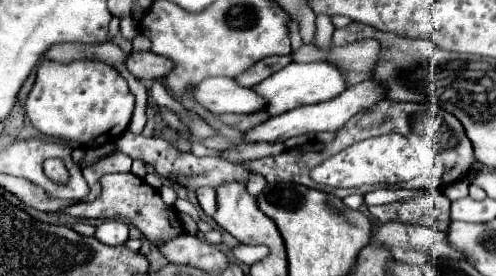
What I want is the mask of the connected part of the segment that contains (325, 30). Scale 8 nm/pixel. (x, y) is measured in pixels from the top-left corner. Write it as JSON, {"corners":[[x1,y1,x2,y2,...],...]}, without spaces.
{"corners":[[317,16,317,32,315,32,315,46,323,46,323,50,327,50,327,46,333,46,331,42,331,34,335,32,335,26,331,24,329,16]]}

